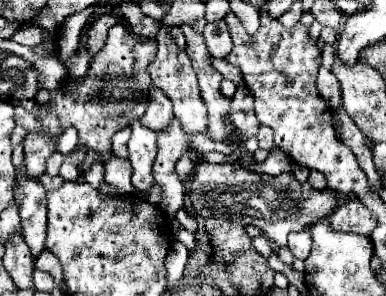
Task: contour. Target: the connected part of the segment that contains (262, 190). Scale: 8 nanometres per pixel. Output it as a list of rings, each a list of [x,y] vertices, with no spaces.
[[[234,162],[198,164],[198,172],[190,182],[190,188],[194,208],[200,216],[254,224],[264,236],[274,240],[276,246],[284,246],[290,232],[300,232],[304,224],[314,224],[314,220],[328,216],[338,204],[338,198],[332,192],[316,190],[310,182],[298,182],[292,174],[256,174]]]

